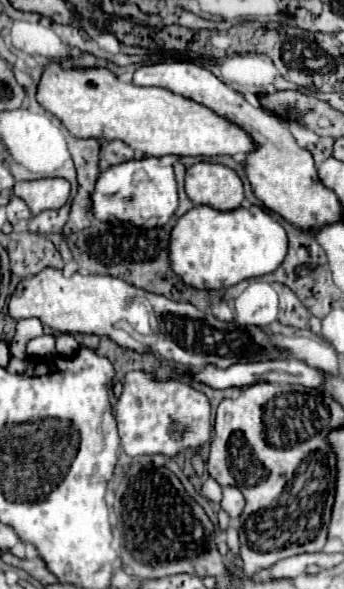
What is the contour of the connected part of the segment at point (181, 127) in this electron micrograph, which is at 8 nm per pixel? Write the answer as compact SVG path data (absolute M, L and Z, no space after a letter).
M57 62L49 64L37 88L37 102L57 116L77 138L123 140L145 156L235 156L257 150L255 140L231 120L217 116L211 108L165 88L135 86L121 82L111 70L63 70Z

